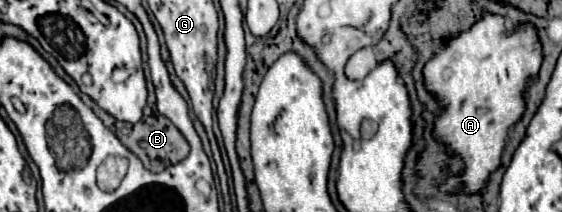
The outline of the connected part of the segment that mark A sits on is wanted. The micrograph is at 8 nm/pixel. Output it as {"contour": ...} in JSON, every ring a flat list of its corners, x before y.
{"contour":[[486,16,482,22,476,22,472,30,452,38,444,52,436,54,426,64,426,89,435,95,441,105,441,112,433,119,433,136,442,138,448,144,448,148,454,154,462,156,466,162,466,172,460,178,450,178,446,182,448,190,454,190,458,184,462,184,466,192,478,192,486,184,490,172,494,172,500,166,500,156,508,138,508,128,520,120,526,106,526,80,530,76,536,76,540,60,540,44,536,40,534,28,528,26,510,34,504,28,504,20,500,16]]}

